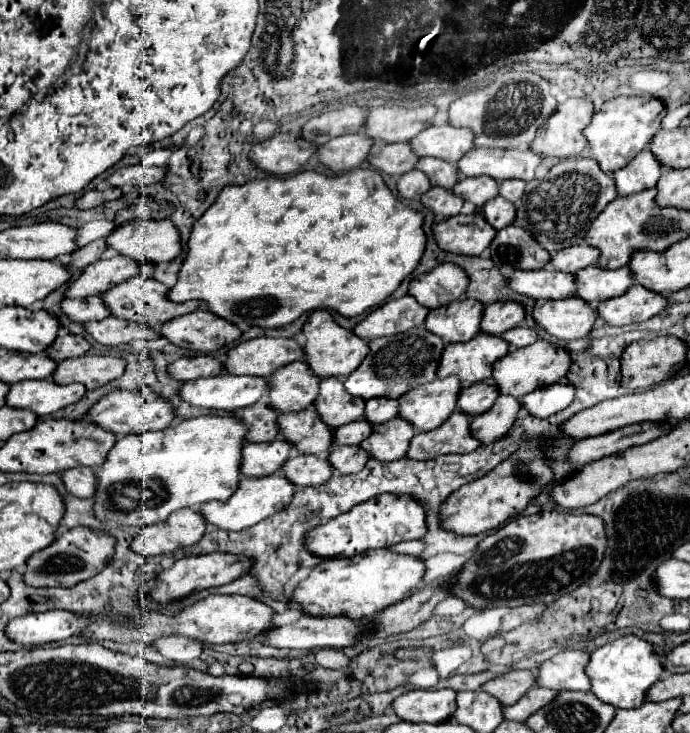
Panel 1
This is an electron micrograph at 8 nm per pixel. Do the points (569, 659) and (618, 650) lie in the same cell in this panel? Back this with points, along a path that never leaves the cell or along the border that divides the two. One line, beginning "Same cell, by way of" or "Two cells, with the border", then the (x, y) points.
Two cells, with the border (590, 654), (590, 659), (589, 661), (587, 661), (585, 671), (588, 675), (588, 678), (590, 678), (591, 691)

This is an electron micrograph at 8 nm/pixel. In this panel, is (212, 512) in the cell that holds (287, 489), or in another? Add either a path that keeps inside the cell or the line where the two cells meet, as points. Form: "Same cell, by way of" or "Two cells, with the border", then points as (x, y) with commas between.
Same cell, by way of (244, 500)

